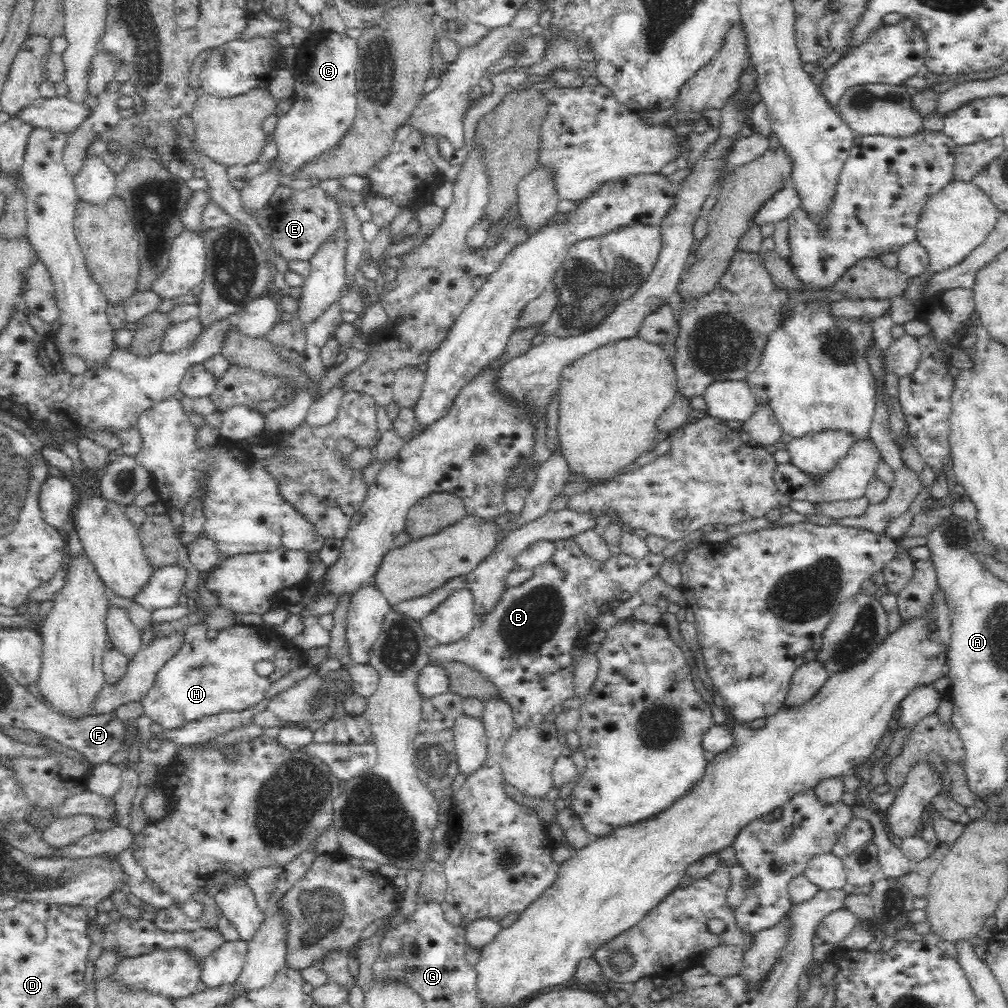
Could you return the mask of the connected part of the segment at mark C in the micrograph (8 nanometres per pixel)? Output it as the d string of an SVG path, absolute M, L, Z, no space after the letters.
M318 32L306 39L297 49L296 70L294 70L294 92L290 97L292 106L286 115L280 116L276 129L270 138L276 142L278 155L269 161L246 166L227 166L230 184L240 190L253 176L278 171L282 175L292 176L304 165L313 163L324 152L330 152L350 131L356 118L358 47L356 39L345 33Z

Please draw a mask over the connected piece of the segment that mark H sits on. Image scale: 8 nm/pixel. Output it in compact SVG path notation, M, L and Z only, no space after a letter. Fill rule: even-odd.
M206 624L186 627L186 634L184 634L179 652L172 655L172 658L167 660L157 672L153 689L141 701L144 714L151 718L153 723L161 724L163 728L180 728L190 721L201 719L203 716L245 711L262 702L266 690L274 682L277 682L278 678L304 664L304 656L300 649L286 646L286 642L268 634L266 630L262 630L261 626L258 628L235 624L218 630L218 635L213 639L209 639L207 633ZM260 660L269 660L273 663L275 669L271 675L265 677L256 673L254 668Z

